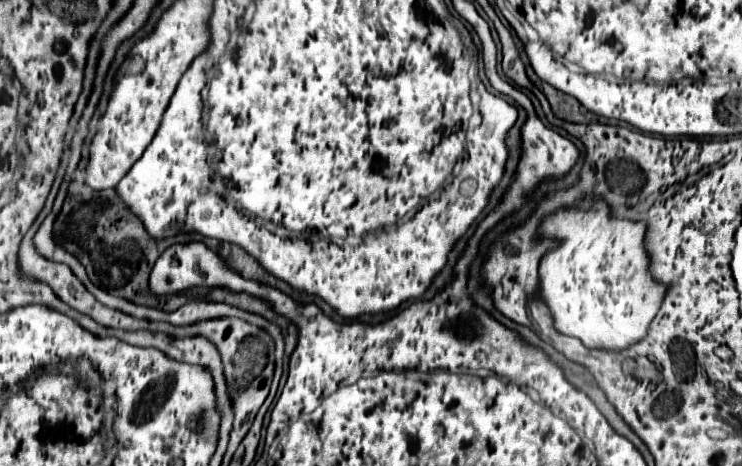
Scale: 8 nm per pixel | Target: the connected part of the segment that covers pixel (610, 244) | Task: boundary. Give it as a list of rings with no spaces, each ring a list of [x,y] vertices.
[[[591,197],[585,199],[579,205],[579,209],[559,211],[541,223],[539,229],[541,237],[553,237],[561,241],[561,245],[549,251],[539,265],[541,277],[539,293],[551,309],[557,331],[581,339],[585,347],[603,347],[615,351],[621,347],[629,347],[645,337],[651,319],[657,315],[661,307],[665,287],[655,283],[647,271],[649,257],[643,249],[643,231],[645,231],[643,223],[619,221],[615,217],[611,223],[609,207],[603,201],[593,203]]]

